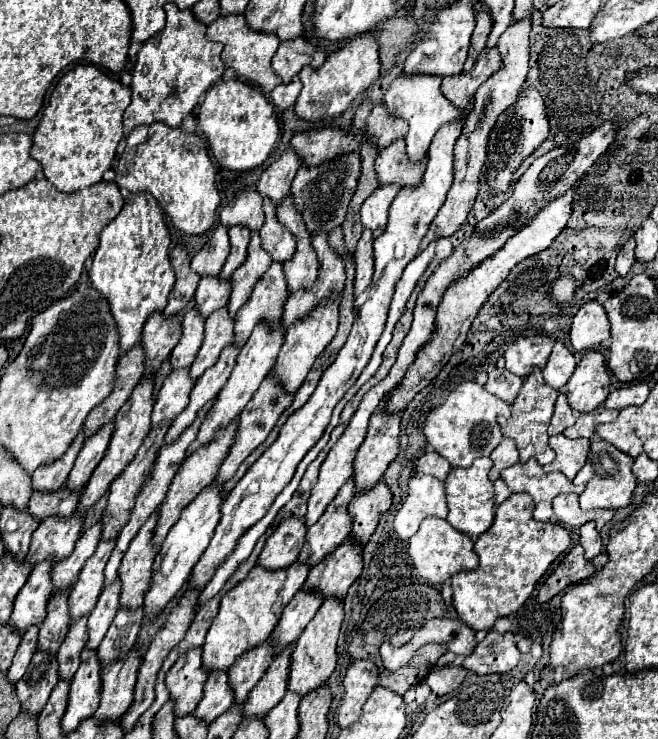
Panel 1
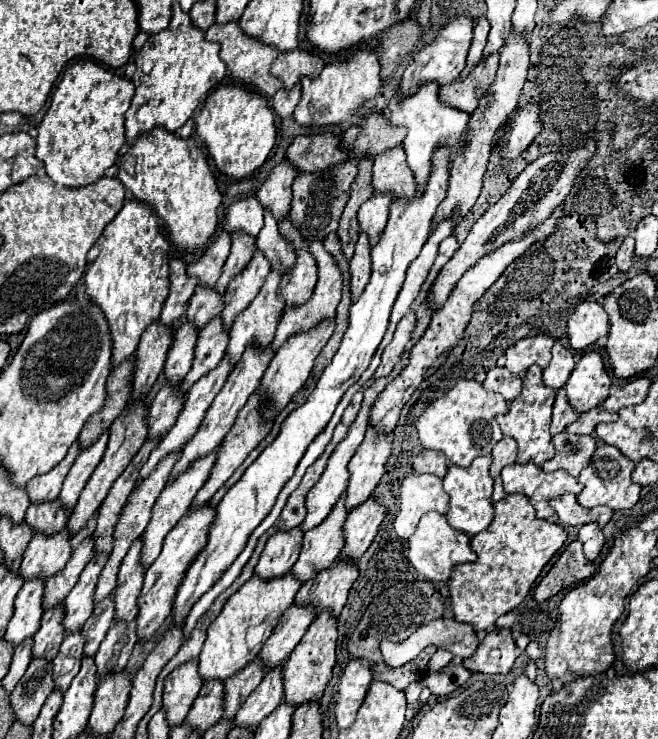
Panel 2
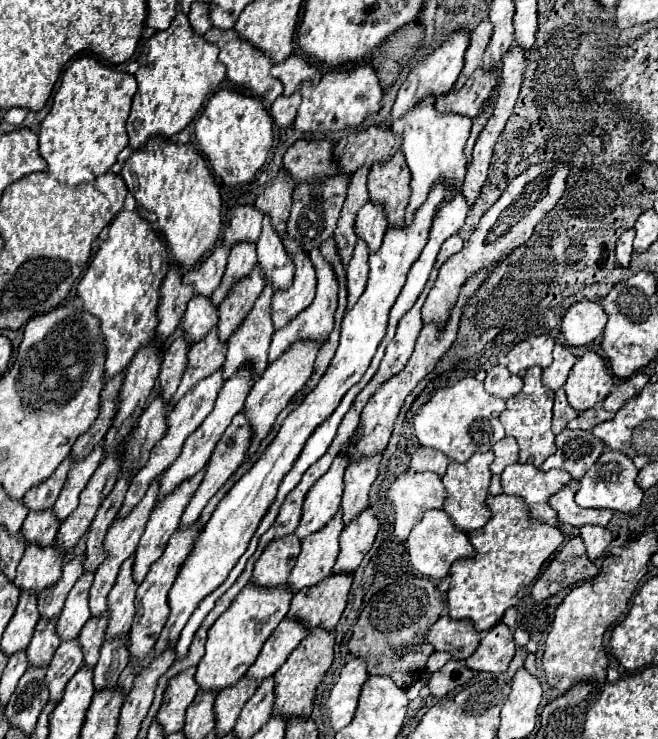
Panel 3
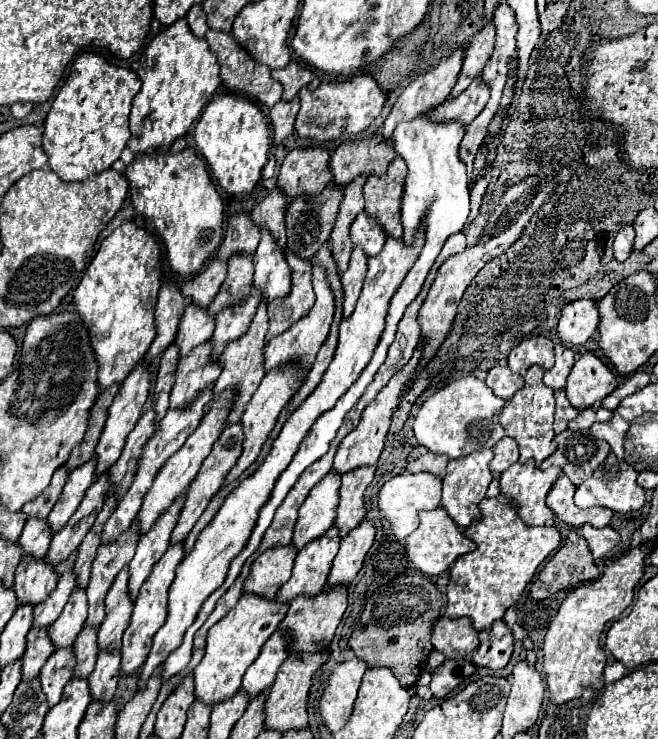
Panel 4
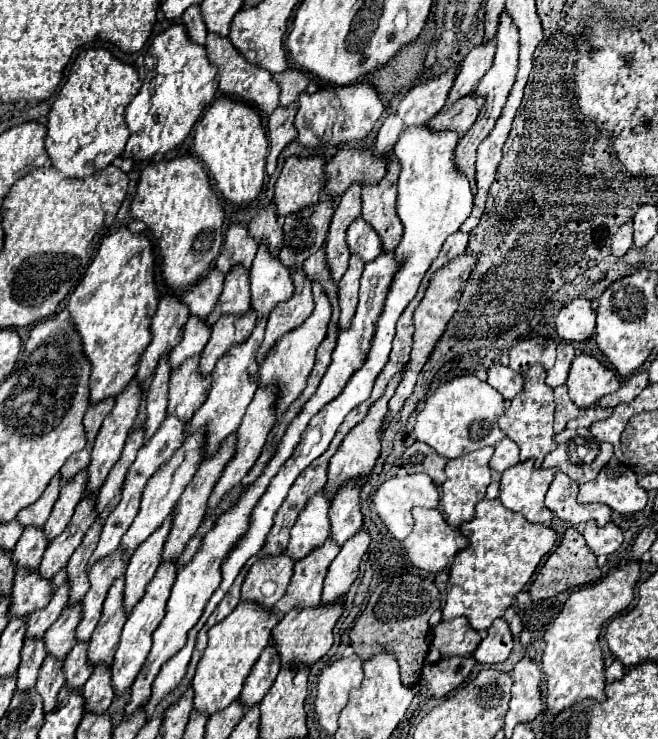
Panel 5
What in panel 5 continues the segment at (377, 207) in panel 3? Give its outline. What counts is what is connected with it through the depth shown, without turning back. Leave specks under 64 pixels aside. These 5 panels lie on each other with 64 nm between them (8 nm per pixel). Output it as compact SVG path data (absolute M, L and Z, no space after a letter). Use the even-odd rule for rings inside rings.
M358 216L350 224L346 242L350 246L350 252L358 254L364 262L374 260L382 252L382 240L380 240L380 236L376 234L376 230L362 216Z

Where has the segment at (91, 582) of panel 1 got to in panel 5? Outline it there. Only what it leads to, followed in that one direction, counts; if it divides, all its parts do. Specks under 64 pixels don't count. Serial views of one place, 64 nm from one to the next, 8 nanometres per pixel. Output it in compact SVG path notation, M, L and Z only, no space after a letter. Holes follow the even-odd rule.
M74 604L72 608L64 608L60 618L46 630L44 642L48 648L48 654L62 658L66 656L72 646L76 644L76 624L80 622L80 604Z

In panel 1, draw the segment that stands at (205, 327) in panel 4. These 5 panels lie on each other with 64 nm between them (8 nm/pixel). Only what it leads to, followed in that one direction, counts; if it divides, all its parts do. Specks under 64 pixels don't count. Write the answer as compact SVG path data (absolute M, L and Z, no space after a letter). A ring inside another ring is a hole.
M204 276L196 290L196 308L204 318L208 318L216 308L228 304L228 284L230 280L220 280L220 276Z

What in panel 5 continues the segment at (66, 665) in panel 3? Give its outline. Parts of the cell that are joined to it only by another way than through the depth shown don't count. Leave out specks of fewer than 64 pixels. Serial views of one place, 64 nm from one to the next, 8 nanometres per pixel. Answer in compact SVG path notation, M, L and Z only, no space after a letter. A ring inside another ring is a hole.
M46 656L44 664L40 668L36 690L40 692L40 696L44 700L44 712L50 712L56 706L58 692L66 682L66 676L62 672L62 664L64 664L64 658Z

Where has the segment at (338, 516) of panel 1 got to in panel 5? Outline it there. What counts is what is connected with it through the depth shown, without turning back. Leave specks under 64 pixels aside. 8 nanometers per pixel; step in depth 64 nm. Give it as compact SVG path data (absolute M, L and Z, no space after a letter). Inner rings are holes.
M328 538L320 548L316 548L316 552L310 552L308 556L304 556L304 560L298 560L294 564L294 576L288 584L288 592L274 604L274 610L286 614L296 606L318 606L326 570L338 552L340 546L332 538Z

